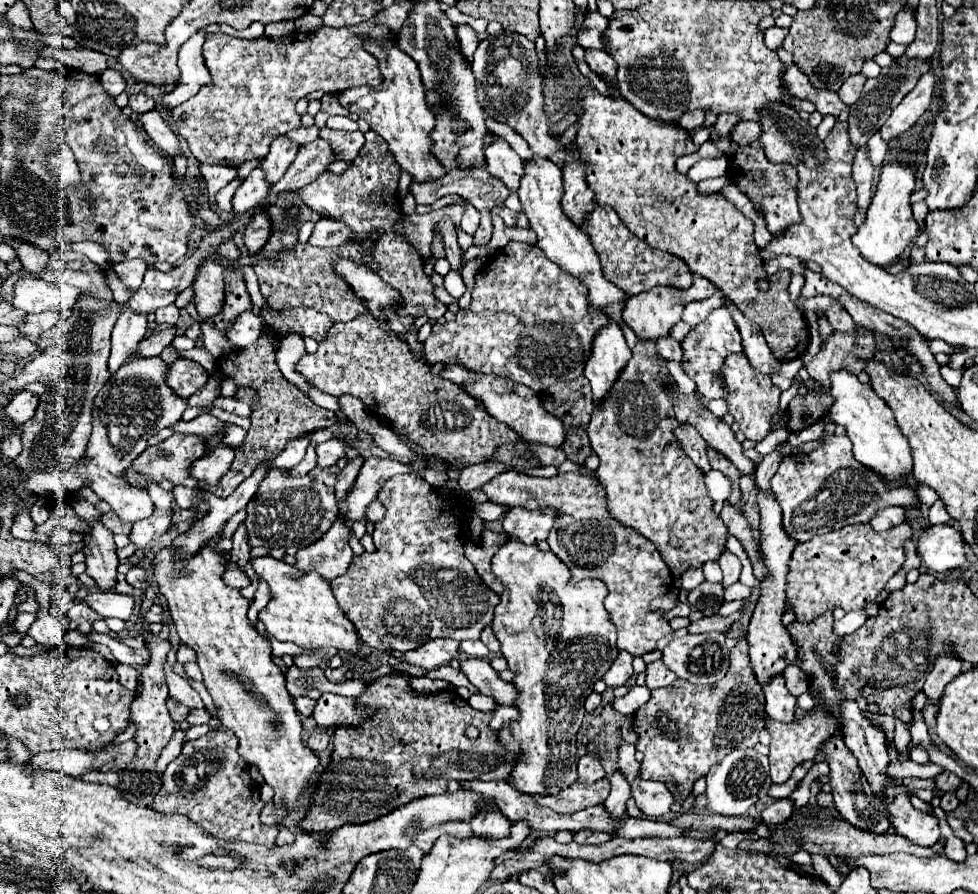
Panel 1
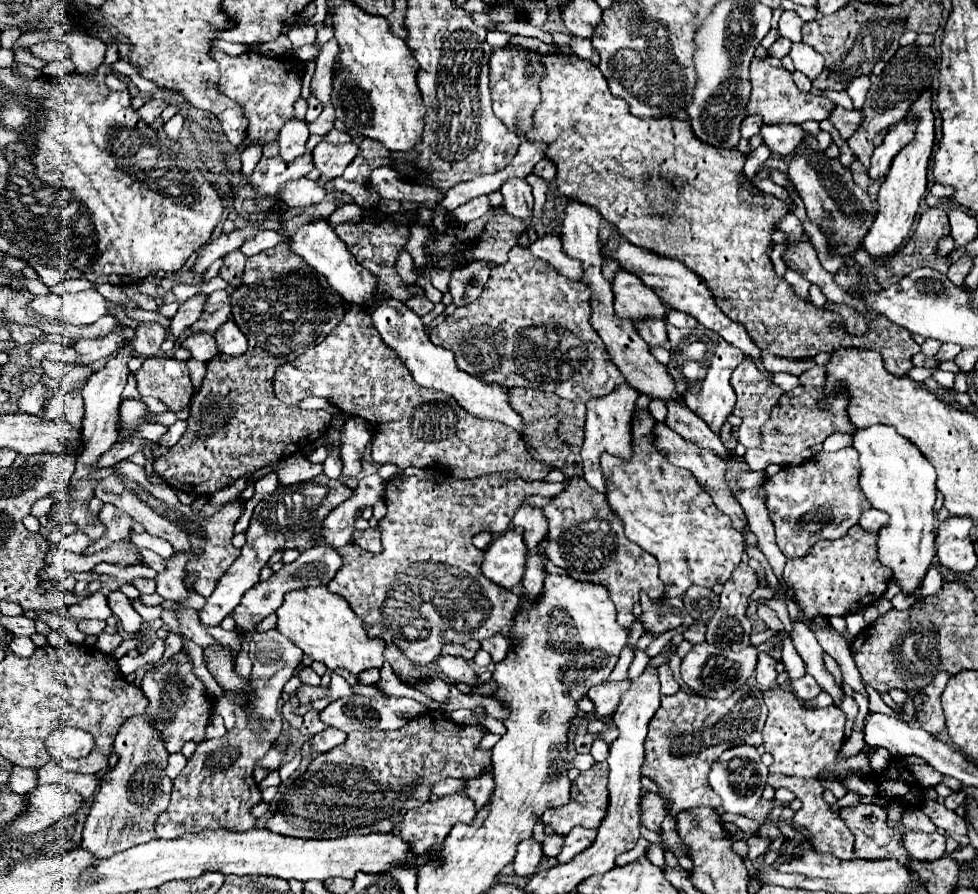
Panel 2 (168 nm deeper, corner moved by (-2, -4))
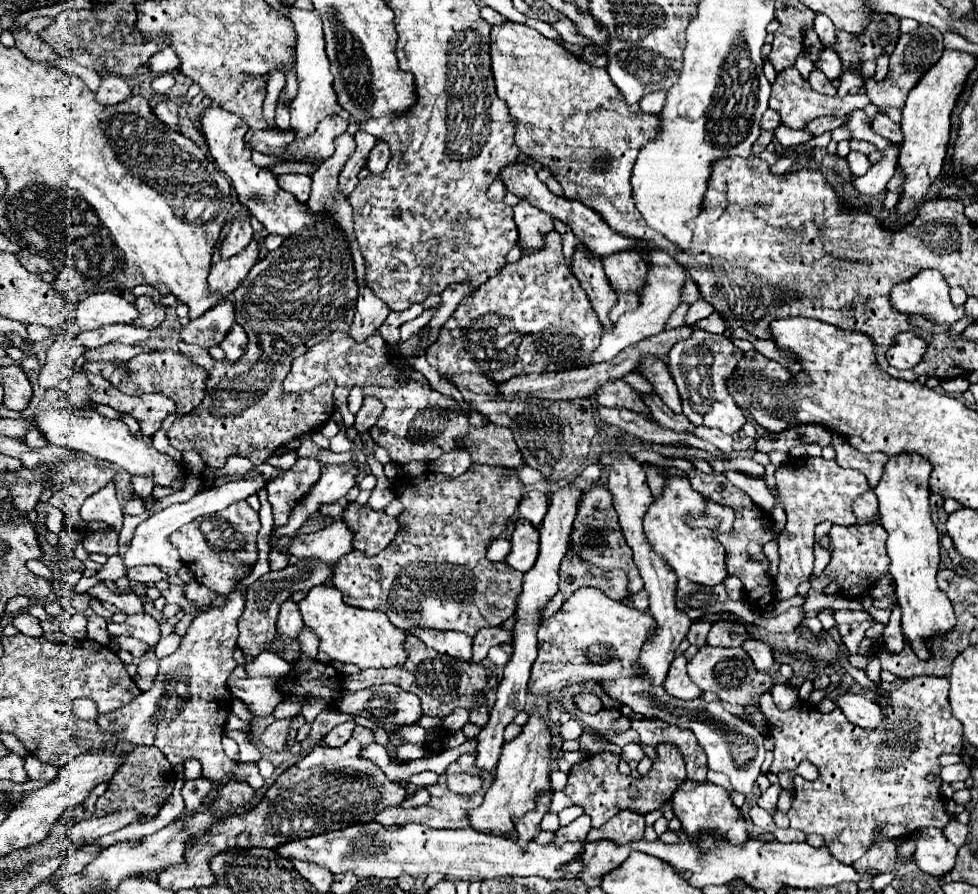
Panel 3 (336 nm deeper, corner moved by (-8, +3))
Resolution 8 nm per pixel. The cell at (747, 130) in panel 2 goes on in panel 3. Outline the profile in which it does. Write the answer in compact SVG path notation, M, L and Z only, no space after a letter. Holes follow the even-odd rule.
M768 109L768 111L764 113L764 117L762 117L760 127L762 127L762 129L766 129L766 131L776 131L776 129L780 127L780 115L778 115L776 111Z

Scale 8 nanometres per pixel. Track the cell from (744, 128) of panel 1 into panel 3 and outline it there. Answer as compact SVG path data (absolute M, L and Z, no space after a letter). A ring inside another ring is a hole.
M818 117L818 119L814 119L814 121L808 123L806 131L814 133L814 135L822 135L826 131L832 131L836 127L846 125L846 121L848 121L848 117Z

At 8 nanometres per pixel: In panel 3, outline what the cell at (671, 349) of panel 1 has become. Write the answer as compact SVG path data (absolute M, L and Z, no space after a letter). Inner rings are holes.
M616 293L616 297L618 297L618 303L614 305L614 309L612 309L612 313L610 313L610 321L612 321L612 323L618 321L620 313L632 311L632 309L638 307L638 295L636 295L636 293Z

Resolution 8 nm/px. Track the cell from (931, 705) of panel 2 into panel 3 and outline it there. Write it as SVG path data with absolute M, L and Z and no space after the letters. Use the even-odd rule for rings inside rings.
M944 677L906 679L898 689L874 699L878 701L880 709L884 709L884 717L888 717L888 721L884 721L880 729L870 731L850 725L840 709L822 715L816 709L806 709L804 703L796 703L790 711L780 711L774 705L770 693L762 695L760 711L768 717L770 733L776 739L770 773L796 769L802 759L808 759L820 771L820 777L816 781L804 781L800 775L794 775L794 801L788 811L790 827L806 835L822 835L828 851L840 863L848 865L852 865L872 847L876 831L886 839L896 839L910 837L912 833L926 827L942 829L950 817L940 797L942 779L938 773L942 767L938 763L938 755L962 751L962 725L956 717L952 717L952 709L948 705L948 687L950 685ZM928 773L934 773L936 777L932 783L924 779Z

